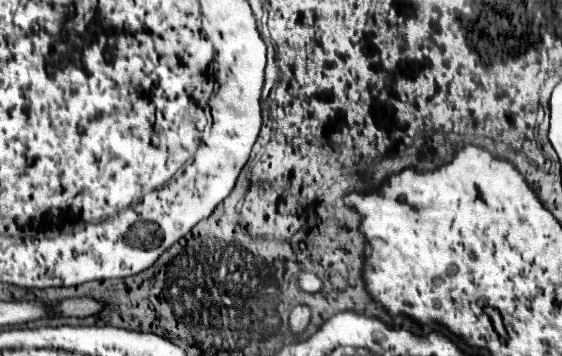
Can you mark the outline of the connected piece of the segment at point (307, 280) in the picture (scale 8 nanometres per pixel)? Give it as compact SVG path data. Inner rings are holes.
M301 272L301 274L297 276L297 286L299 286L303 292L319 292L319 290L321 290L321 280L319 280L315 274Z

